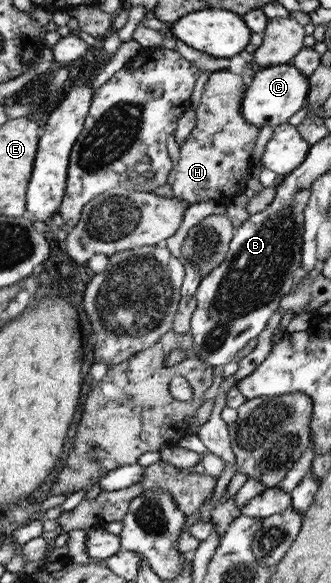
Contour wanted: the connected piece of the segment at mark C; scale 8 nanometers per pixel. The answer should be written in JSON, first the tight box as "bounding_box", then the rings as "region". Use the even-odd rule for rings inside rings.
{"bounding_box":[242,63,310,128],"region":[[[284,63],[265,67],[256,72],[252,83],[245,87],[245,100],[242,100],[242,117],[246,122],[261,128],[286,123],[306,104],[306,94],[310,90],[309,78],[298,67]]]}

